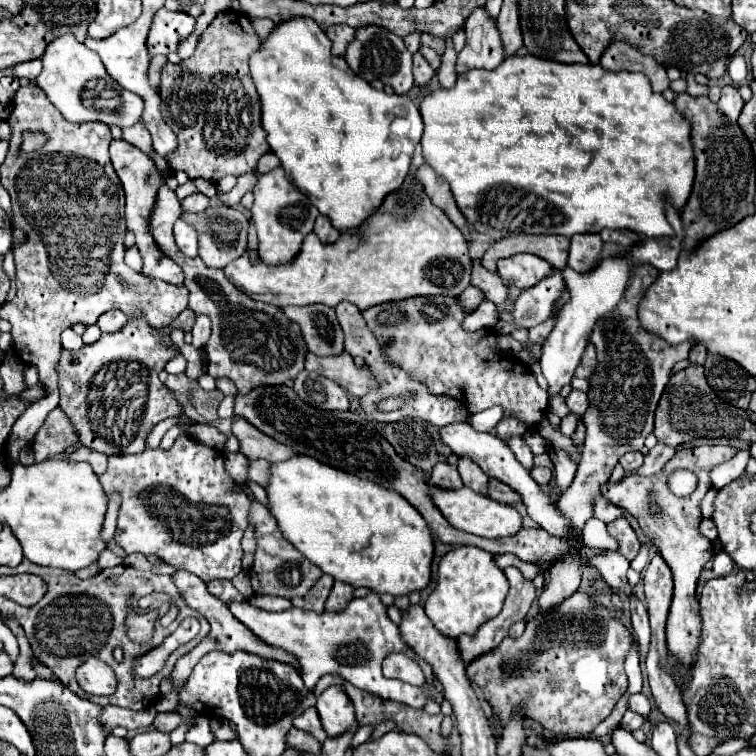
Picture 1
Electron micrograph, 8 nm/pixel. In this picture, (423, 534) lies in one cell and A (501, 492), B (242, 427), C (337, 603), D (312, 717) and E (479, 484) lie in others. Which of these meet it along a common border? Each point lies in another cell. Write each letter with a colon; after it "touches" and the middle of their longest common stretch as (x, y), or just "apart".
A: apart
B: touches (282, 460)
C: touches (346, 582)
D: apart
E: apart

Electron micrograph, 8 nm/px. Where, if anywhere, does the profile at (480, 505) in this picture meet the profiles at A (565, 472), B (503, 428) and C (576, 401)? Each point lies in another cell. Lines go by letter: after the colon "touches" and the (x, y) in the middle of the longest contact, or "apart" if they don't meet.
A: apart
B: apart
C: apart

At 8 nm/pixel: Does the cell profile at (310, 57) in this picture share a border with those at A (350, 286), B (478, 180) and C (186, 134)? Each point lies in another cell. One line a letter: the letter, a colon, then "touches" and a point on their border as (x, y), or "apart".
A: touches (360, 225)
B: touches (422, 124)
C: touches (258, 95)

